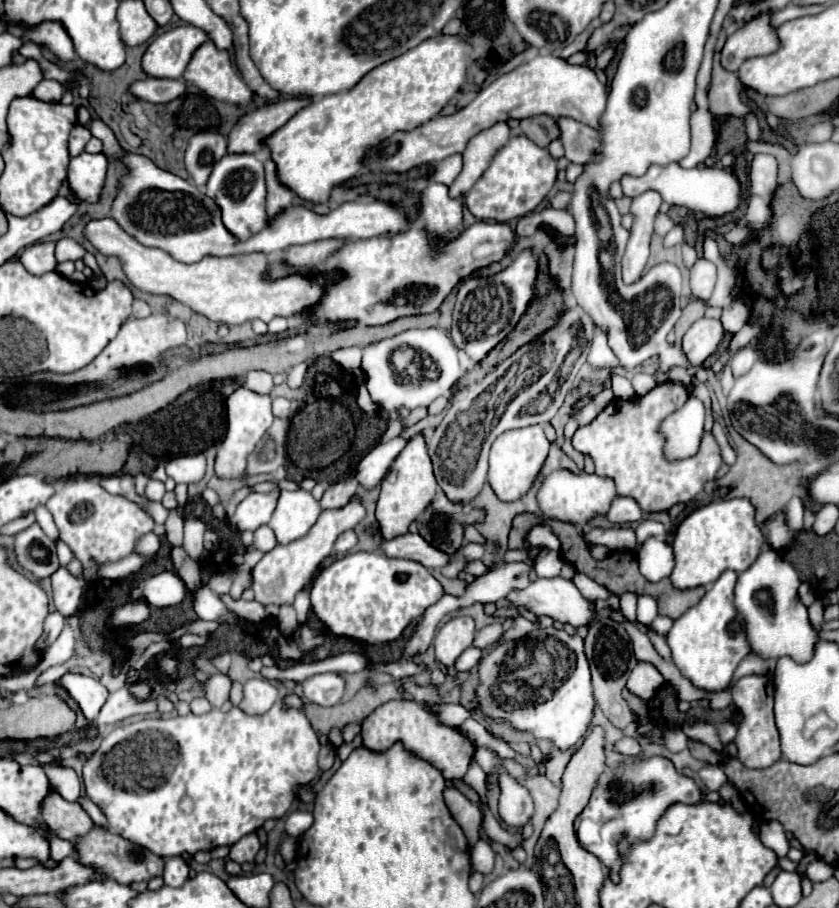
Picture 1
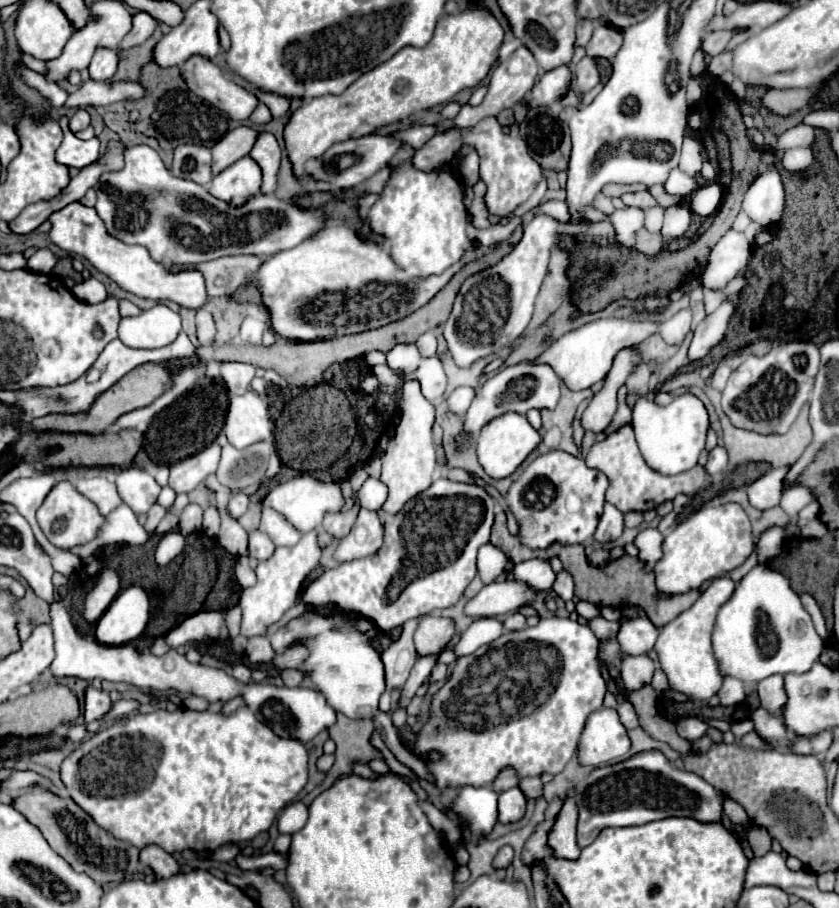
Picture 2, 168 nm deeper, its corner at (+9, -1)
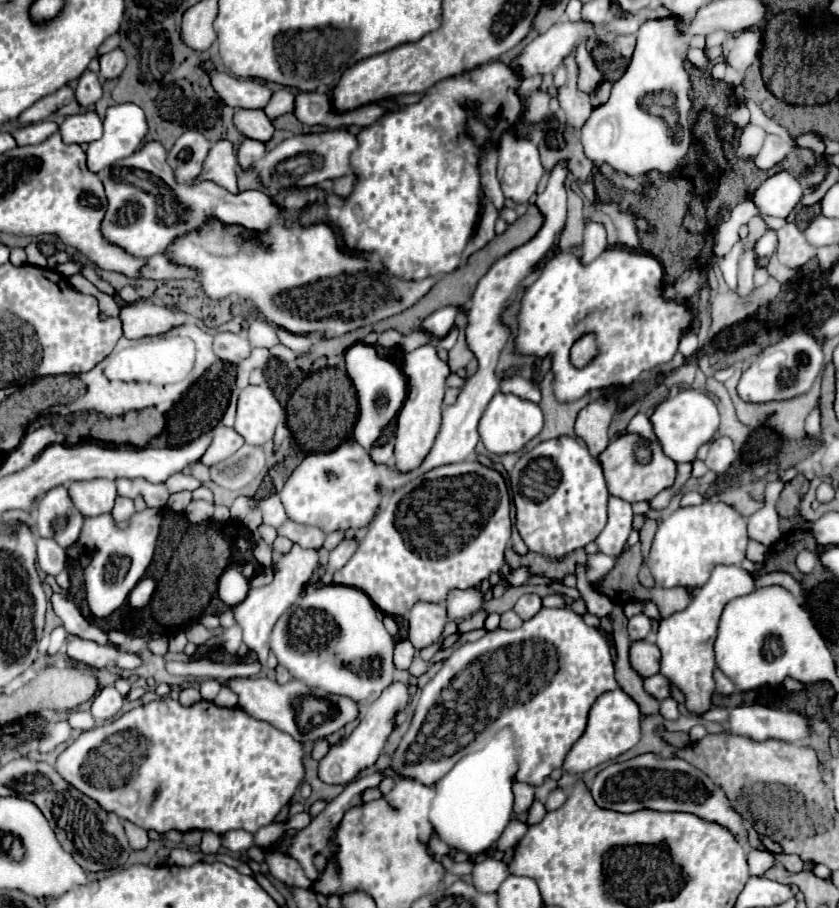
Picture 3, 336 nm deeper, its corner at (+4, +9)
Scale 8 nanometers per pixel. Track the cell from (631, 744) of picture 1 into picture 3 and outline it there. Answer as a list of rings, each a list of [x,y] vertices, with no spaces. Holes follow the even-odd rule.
[[[616,688],[612,692],[604,692],[592,704],[586,732],[572,746],[572,750],[568,752],[562,768],[566,772],[570,772],[570,774],[586,772],[586,770],[590,770],[590,768],[594,768],[594,766],[598,766],[602,762],[614,760],[622,752],[626,752],[632,746],[636,746],[638,740],[640,740],[640,712],[638,712],[638,704],[630,696],[626,696],[620,688]]]

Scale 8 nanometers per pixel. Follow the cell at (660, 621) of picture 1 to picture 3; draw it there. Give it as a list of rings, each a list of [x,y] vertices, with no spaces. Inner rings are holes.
[[[636,614],[628,620],[628,634],[630,640],[646,640],[652,632],[652,620],[646,614]]]

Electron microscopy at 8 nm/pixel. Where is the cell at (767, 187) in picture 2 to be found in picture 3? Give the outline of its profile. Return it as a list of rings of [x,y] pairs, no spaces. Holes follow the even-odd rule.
[[[782,170],[772,174],[756,188],[752,202],[756,204],[762,216],[786,218],[802,198],[802,194],[804,190],[800,186],[800,180],[792,176],[788,170]]]

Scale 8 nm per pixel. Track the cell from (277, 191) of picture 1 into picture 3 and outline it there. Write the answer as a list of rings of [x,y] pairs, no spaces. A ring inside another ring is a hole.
[[[240,108],[234,114],[234,124],[246,138],[252,138],[264,144],[272,140],[274,136],[274,126],[262,110],[242,110]]]

